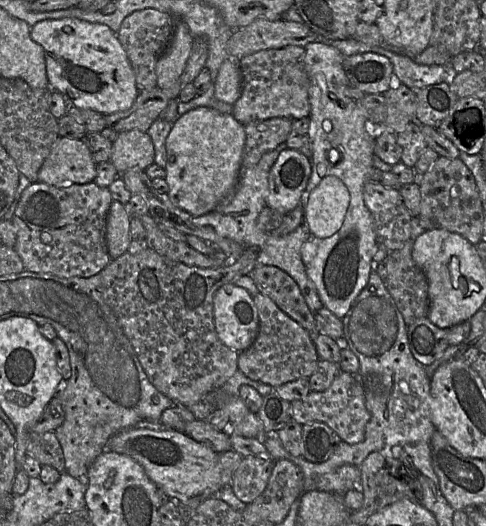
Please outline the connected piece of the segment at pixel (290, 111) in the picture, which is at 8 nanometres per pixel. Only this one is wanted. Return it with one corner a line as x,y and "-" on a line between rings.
289,45
279,49
260,50
239,60
242,90
233,106
233,115
245,125
271,118
302,119
310,115
310,80
305,66
305,48

